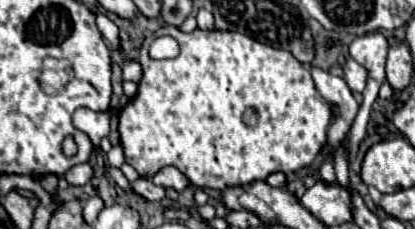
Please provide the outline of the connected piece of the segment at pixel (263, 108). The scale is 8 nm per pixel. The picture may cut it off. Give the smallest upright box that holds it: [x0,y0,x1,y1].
[118,26,332,190]

